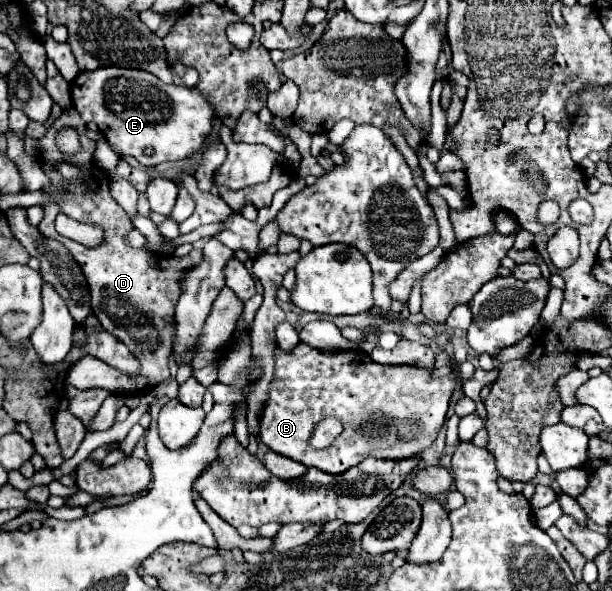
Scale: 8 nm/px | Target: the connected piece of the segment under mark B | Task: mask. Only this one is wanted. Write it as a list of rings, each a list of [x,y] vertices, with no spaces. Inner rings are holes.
[[[299,342],[291,352],[283,352],[279,346],[273,350],[275,376],[269,382],[269,398],[259,416],[259,440],[273,452],[293,458],[305,466],[319,468],[329,474],[341,474],[359,464],[367,456],[401,460],[423,454],[437,438],[449,408],[449,400],[457,386],[457,374],[449,372],[443,378],[433,378],[433,368],[419,368],[409,364],[377,364],[363,356],[361,350],[319,350],[305,342]],[[325,418],[337,418],[343,424],[339,438],[327,448],[313,448],[311,434],[315,424]]]

